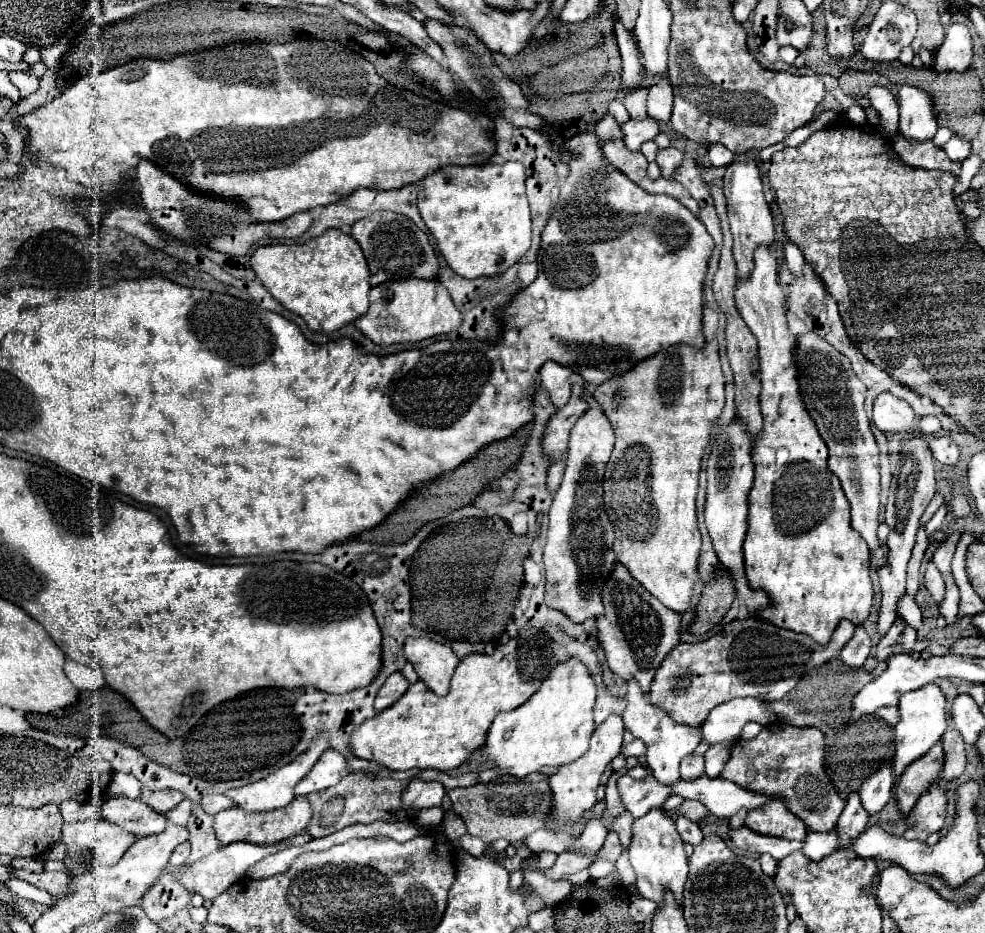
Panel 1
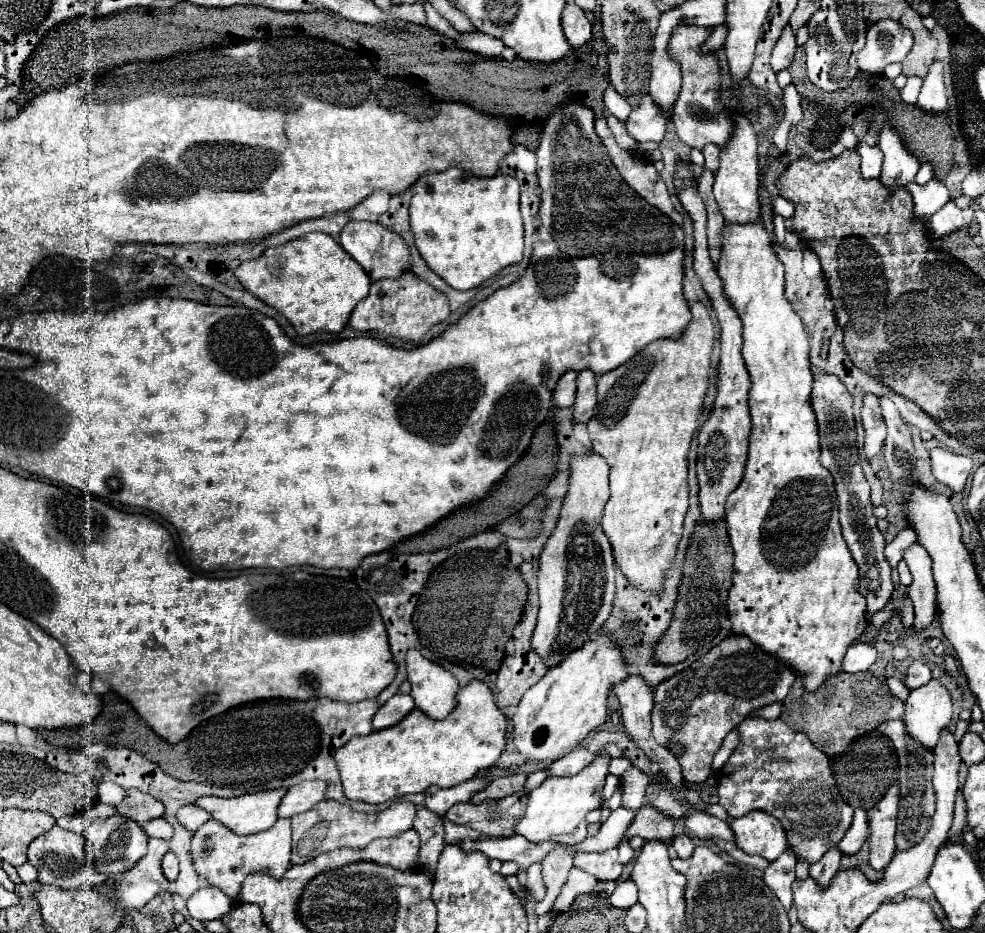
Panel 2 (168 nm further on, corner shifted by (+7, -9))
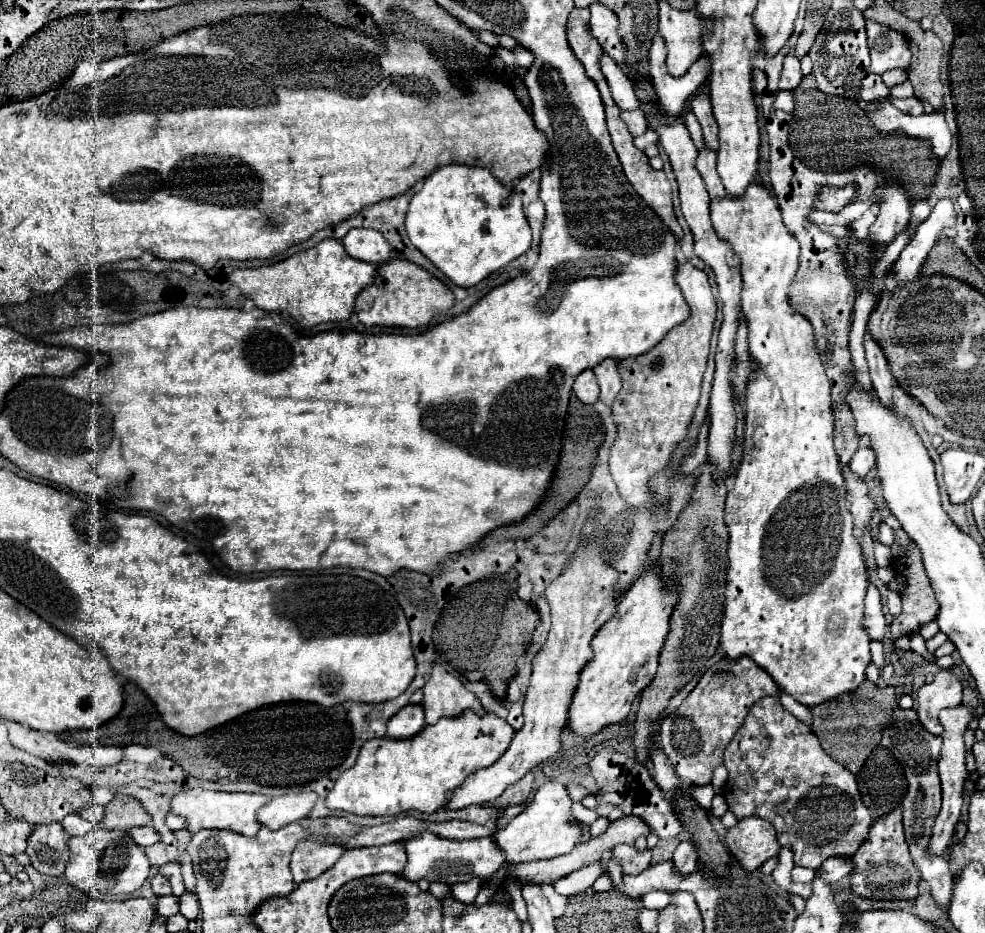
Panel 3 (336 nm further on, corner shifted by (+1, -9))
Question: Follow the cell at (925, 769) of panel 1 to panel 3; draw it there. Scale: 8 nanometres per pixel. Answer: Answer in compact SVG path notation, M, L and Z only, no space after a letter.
M900 806L892 810L888 816L876 820L870 828L870 840L862 844L862 848L852 856L854 872L860 876L850 878L850 890L856 896L870 898L870 900L914 900L918 898L918 884L920 884L920 870L914 866L908 844L904 840L902 830L902 810Z

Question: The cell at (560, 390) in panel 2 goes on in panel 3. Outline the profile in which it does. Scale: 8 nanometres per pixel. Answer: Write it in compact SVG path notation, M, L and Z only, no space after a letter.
M584 370L576 382L574 382L574 394L578 396L578 400L586 402L586 404L594 404L600 396L600 388L596 382L596 376L592 370Z

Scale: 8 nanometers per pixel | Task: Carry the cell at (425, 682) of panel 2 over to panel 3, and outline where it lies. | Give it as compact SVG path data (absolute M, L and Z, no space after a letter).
M434 666L434 672L426 682L422 706L426 712L426 724L436 724L440 718L462 716L464 710L472 710L476 714L486 712L478 696L466 690L466 686L442 666Z

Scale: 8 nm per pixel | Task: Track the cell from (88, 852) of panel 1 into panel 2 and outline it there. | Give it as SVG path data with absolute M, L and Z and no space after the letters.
M54 826L46 834L32 840L28 848L28 862L38 868L38 882L42 884L54 884L60 888L84 888L84 886L96 886L108 880L108 874L98 872L90 864L88 844L84 840L84 834L74 834L74 832L62 830L60 826Z

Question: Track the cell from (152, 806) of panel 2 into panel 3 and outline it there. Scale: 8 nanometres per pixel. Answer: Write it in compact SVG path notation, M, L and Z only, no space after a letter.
M118 796L106 806L102 820L94 822L94 826L98 828L106 828L106 830L126 830L132 826L144 826L144 824L152 824L150 814L144 812L142 804L138 804L136 798L132 796Z

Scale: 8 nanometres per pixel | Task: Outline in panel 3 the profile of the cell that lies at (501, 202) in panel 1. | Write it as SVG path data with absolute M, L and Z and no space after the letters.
M450 164L438 168L432 176L424 178L424 186L418 194L412 196L406 212L406 234L410 242L438 268L442 270L456 286L468 288L516 260L518 256L530 250L532 230L522 210L522 200L516 192L502 194L502 186L494 180L488 168L460 166Z

